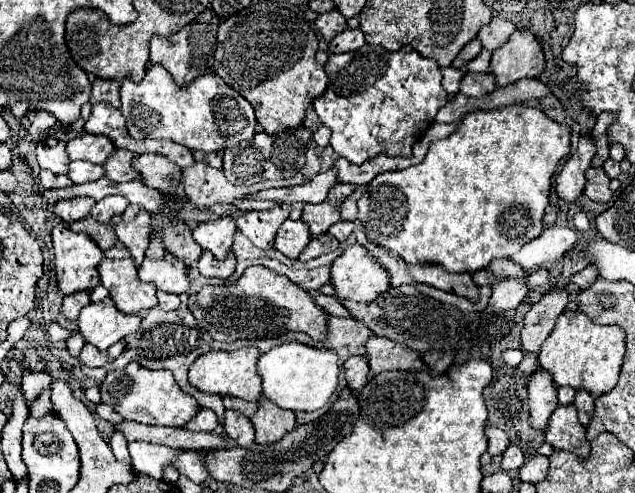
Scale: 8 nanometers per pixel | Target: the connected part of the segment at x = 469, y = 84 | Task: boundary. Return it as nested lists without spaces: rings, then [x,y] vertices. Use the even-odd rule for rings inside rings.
[[[465,72],[461,78],[461,94],[481,98],[489,92],[493,92],[497,86],[495,76],[491,72]]]

